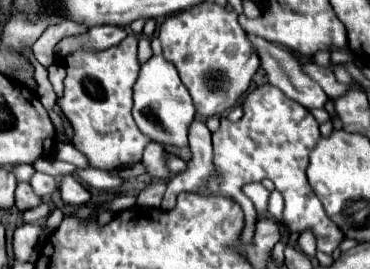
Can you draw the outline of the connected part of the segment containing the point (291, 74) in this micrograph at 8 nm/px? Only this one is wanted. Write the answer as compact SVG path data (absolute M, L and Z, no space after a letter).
M248 36L256 48L256 52L262 58L262 68L266 70L268 82L276 88L280 88L288 98L296 100L304 108L324 108L328 96L326 92L308 76L302 72L300 64L294 62L294 54L270 44L264 38Z

